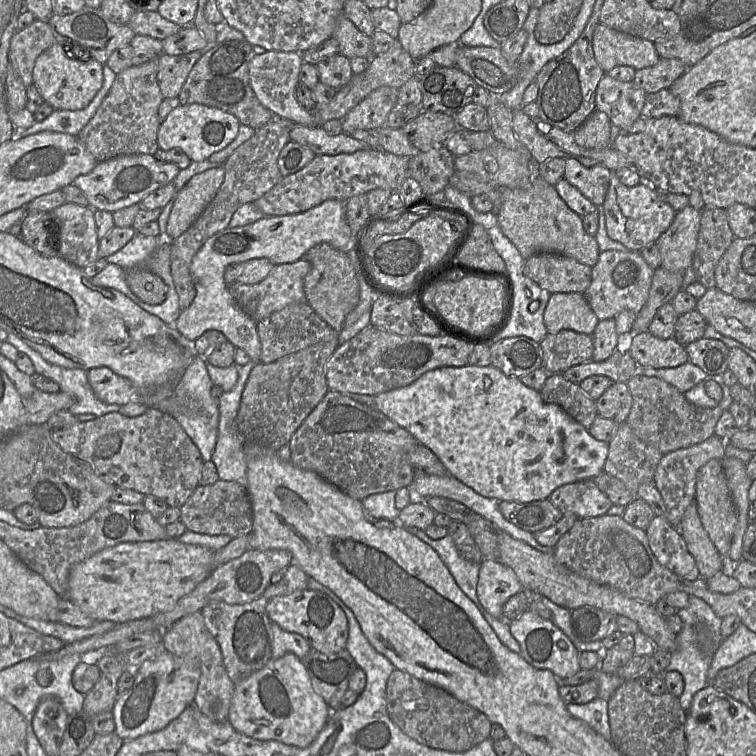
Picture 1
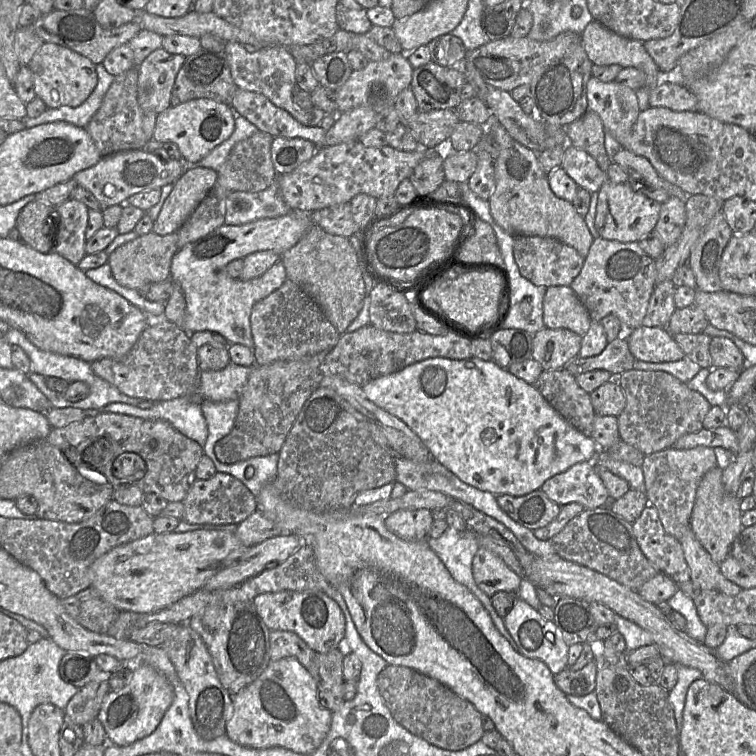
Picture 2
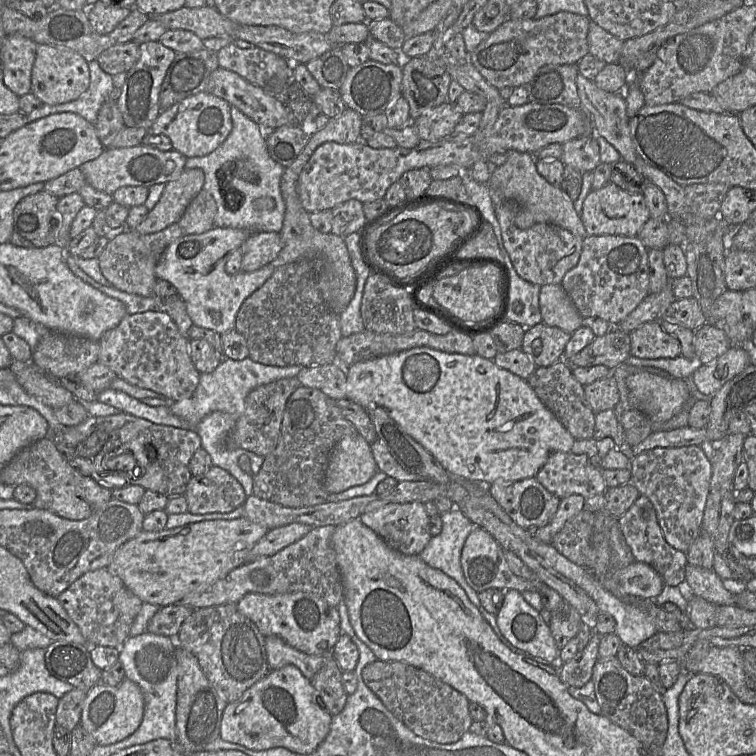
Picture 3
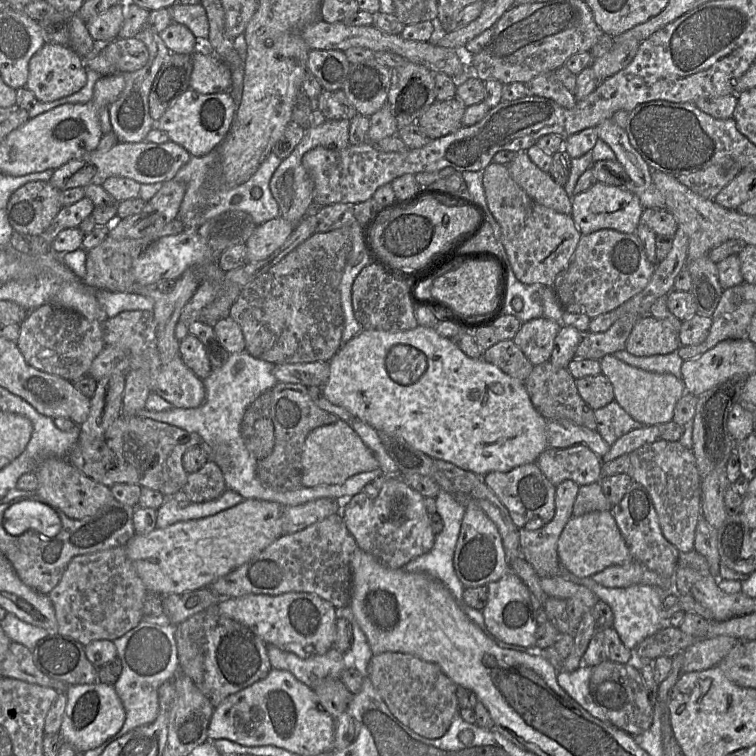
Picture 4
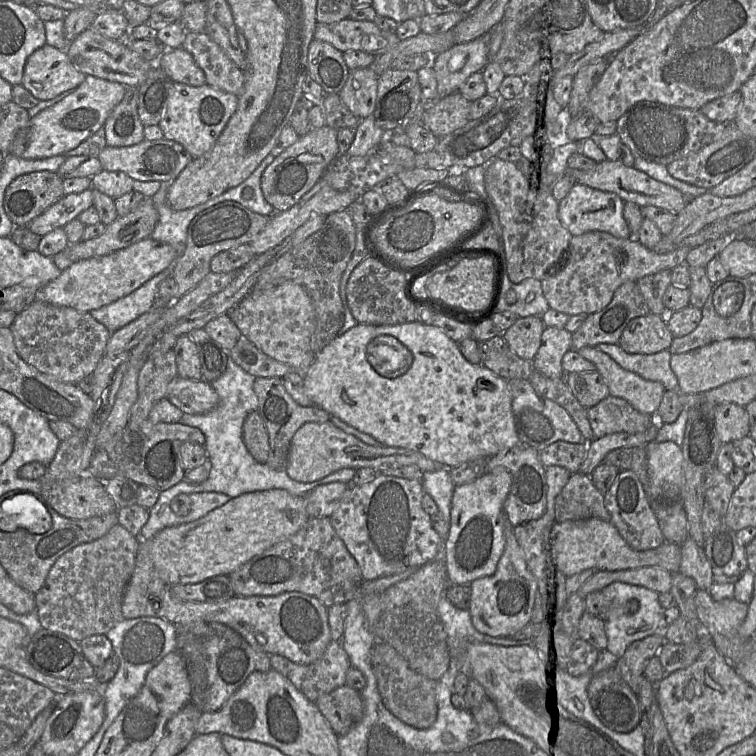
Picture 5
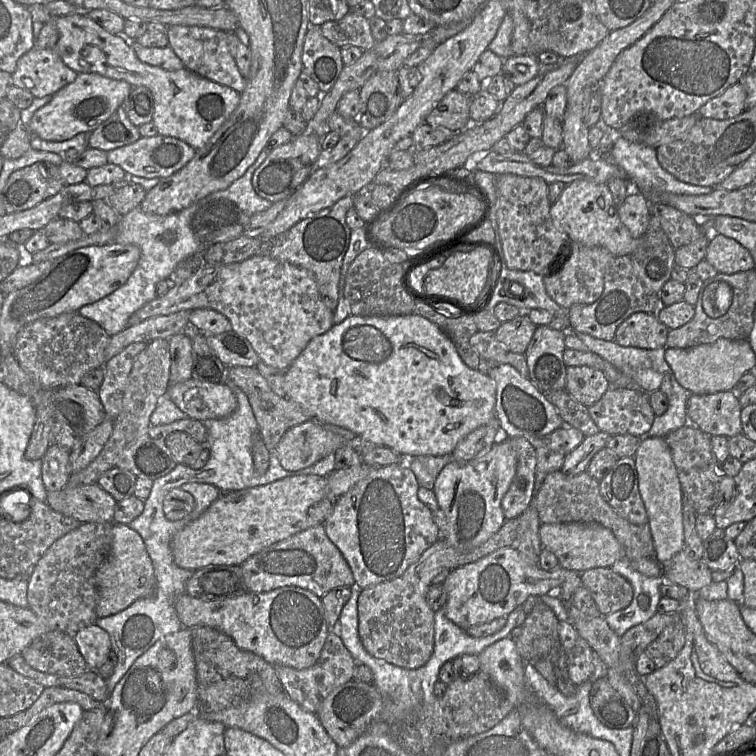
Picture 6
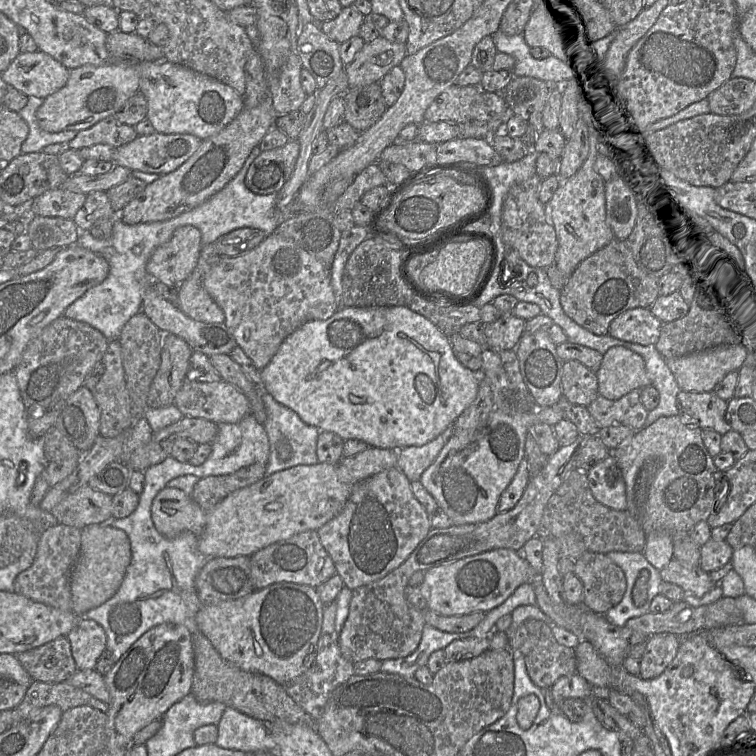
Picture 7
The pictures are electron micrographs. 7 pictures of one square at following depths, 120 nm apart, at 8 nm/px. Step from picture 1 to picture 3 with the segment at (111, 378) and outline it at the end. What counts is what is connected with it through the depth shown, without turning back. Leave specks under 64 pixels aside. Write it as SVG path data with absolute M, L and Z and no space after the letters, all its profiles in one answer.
M164 311L127 314L116 327L102 335L99 343L97 362L111 369L118 378L140 388L152 390L172 402L190 398L199 384L200 373L189 353L189 339L181 335L176 324Z

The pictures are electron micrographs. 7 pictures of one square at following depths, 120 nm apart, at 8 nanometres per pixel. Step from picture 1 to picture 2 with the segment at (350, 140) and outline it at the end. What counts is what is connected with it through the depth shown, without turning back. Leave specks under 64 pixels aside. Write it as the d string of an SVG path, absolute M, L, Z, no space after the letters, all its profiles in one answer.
M237 88L229 104L236 115L241 115L260 131L273 137L303 138L324 147L326 132L320 126L309 127L297 121L289 112L274 105L266 96Z

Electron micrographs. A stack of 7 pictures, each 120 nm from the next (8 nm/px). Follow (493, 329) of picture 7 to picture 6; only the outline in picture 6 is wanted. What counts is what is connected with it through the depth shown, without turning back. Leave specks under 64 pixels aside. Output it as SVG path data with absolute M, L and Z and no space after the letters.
M527 314L503 322L495 331L497 340L507 349L524 354L536 330L536 325Z

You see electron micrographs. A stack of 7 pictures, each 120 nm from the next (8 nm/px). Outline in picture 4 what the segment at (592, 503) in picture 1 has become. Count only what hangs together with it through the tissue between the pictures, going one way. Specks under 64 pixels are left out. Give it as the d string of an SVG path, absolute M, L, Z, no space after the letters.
M586 445L546 448L535 463L555 487L565 480L583 486L599 482L602 478L603 462Z

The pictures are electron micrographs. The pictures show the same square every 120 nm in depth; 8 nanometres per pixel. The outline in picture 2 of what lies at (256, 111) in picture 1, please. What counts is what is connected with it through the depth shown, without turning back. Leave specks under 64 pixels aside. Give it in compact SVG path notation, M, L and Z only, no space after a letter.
M201 48L195 54L186 57L177 73L172 89L170 105L178 106L197 98L208 98L230 104L235 91L239 88L234 82L226 52Z

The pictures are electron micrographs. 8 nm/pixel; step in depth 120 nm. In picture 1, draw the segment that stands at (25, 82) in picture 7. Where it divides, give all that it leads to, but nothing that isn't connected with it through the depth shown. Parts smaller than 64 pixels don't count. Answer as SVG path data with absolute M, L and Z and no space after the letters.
M56 42L37 57L33 69L33 84L44 101L54 109L82 110L90 104L103 85L103 65L94 58L89 61L74 59Z

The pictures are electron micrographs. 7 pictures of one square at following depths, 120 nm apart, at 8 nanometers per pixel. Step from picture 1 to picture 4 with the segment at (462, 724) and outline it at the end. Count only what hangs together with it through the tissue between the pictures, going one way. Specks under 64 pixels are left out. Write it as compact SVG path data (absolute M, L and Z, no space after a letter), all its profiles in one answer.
M384 652L371 657L367 676L391 714L422 737L441 738L459 715L460 706L456 696L458 686L437 664L410 654Z

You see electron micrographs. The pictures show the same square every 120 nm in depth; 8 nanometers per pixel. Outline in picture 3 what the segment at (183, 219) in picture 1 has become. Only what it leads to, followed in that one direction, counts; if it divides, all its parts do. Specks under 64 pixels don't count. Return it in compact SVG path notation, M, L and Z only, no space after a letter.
M184 169L177 179L165 184L159 201L134 231L151 234L178 223L189 203L202 190L204 181L205 175L201 169Z

